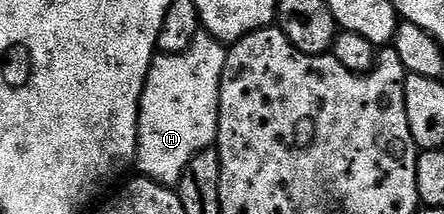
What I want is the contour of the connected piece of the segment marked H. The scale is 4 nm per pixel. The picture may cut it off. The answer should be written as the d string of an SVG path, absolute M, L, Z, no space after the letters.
M201 30L185 54L159 54L151 63L139 105L139 152L137 170L142 177L163 186L178 187L189 164L203 150L212 149L219 137L219 93L228 49Z

